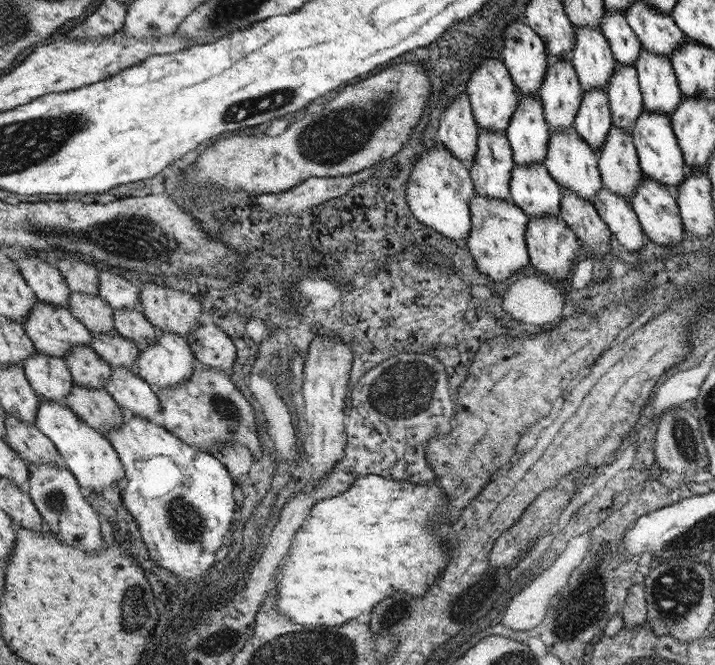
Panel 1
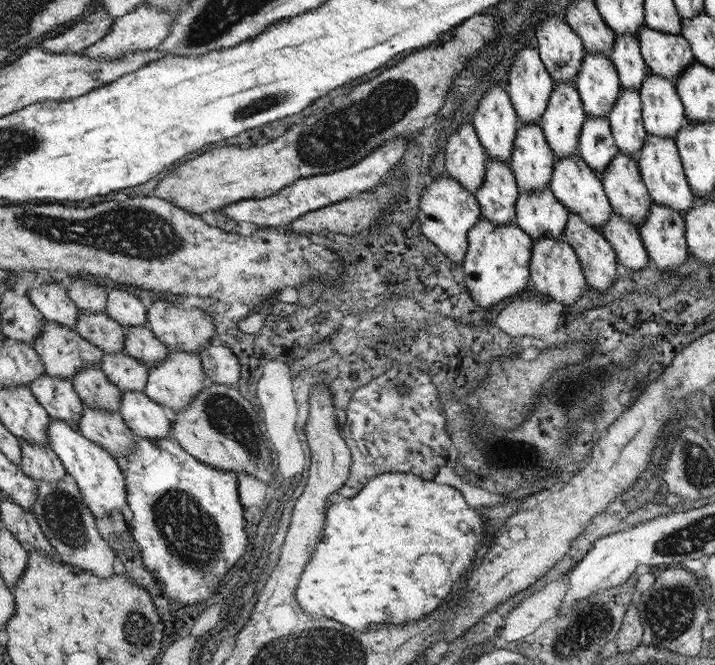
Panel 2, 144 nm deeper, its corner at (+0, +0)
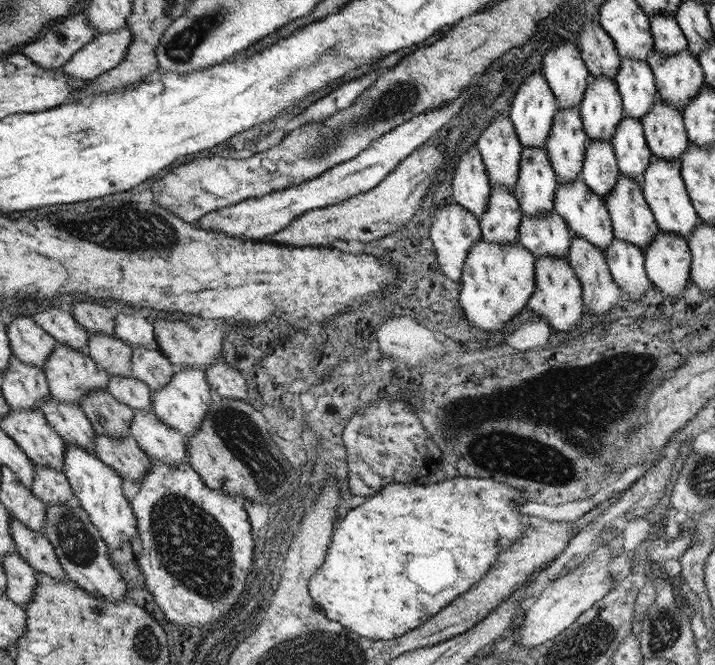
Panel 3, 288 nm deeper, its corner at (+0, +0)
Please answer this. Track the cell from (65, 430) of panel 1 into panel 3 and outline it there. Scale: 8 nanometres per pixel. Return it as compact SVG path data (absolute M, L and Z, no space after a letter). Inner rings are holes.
M65 442L63 474L67 476L69 486L73 490L73 500L89 514L95 528L99 528L99 536L103 536L107 552L115 552L117 548L121 548L121 544L129 544L139 534L139 530L135 530L135 512L131 512L133 508L129 508L127 500L123 498L121 476L113 468L109 468L95 454L85 452L77 444Z

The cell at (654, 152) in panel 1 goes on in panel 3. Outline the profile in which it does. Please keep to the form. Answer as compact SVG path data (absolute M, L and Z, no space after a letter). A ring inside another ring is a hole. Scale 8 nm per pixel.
M653 156L649 162L651 164L647 166L647 172L643 174L641 188L643 188L643 196L647 198L651 212L655 216L657 230L665 230L669 234L679 234L683 238L691 236L699 224L699 216L695 212L695 206L691 204L691 196L687 196L687 186L681 176L681 166L671 160L657 158L657 156Z

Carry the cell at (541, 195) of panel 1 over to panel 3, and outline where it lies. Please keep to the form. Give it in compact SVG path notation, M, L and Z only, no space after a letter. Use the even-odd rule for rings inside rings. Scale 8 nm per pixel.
M555 212L537 214L537 216L523 214L517 242L525 250L529 250L535 258L541 258L547 254L555 258L567 258L571 240L573 240L573 234L569 232L569 226L563 222L559 214Z

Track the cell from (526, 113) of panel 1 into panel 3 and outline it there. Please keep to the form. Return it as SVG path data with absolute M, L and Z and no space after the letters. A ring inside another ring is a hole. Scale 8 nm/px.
M523 146L519 180L513 190L523 214L551 214L555 212L555 190L559 186L557 174L551 166L549 154L543 148Z

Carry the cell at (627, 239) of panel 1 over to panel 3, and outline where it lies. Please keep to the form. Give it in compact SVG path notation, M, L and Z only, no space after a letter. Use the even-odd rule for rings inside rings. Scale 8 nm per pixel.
M613 238L611 246L603 252L611 276L619 282L619 288L625 292L625 298L639 300L649 288L649 280L643 270L643 250L631 242Z

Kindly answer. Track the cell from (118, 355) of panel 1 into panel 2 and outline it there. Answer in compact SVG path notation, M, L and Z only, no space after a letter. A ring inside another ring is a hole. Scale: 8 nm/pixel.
M103 352L103 362L101 362L99 370L121 392L123 390L145 392L149 370L147 370L147 366L143 366L143 362L127 356L125 352L117 352L117 354L105 354Z

